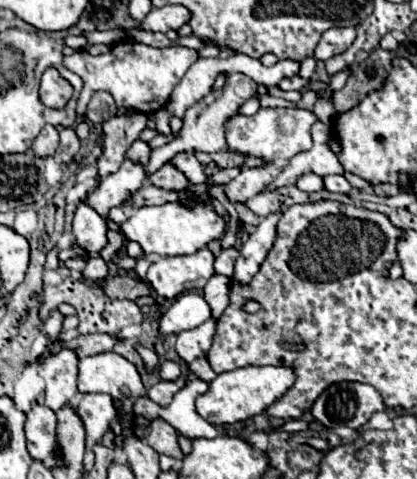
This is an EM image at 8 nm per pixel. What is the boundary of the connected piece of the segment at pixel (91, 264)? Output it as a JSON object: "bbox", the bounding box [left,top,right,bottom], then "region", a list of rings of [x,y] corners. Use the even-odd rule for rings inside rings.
{"bbox":[82,258,108,282],"region":[[[90,258],[86,262],[82,276],[84,276],[86,282],[96,282],[96,280],[106,278],[106,272],[108,272],[108,268],[106,268],[106,262],[102,258]]]}

